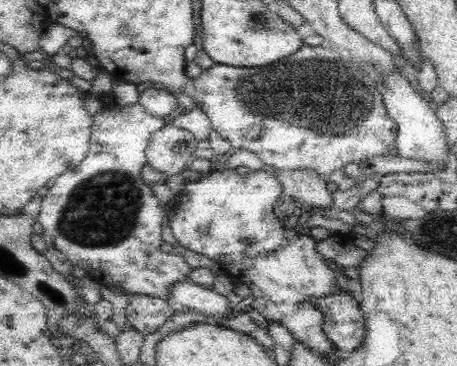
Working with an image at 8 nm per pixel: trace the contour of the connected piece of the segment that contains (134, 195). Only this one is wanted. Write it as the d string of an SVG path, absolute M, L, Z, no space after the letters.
M102 96L102 105L105 107L107 103L107 113L99 113L93 117L95 127L92 125L92 135L91 135L91 147L89 147L89 152L85 159L81 160L81 164L78 164L73 170L63 173L61 176L57 177L57 181L53 181L48 193L42 197L41 209L38 215L38 221L44 228L45 233L53 237L54 248L61 251L66 257L66 261L73 264L74 266L81 267L85 270L86 275L93 278L100 285L117 285L122 287L124 291L130 294L143 294L151 297L161 298L163 300L168 299L168 295L171 294L172 285L175 282L184 282L189 279L189 274L192 268L187 264L185 258L183 257L163 257L163 253L159 251L159 245L162 245L164 241L162 240L161 226L164 221L166 221L164 216L164 211L159 205L158 199L154 196L152 188L143 183L143 178L139 177L139 173L147 165L146 161L146 150L149 146L151 137L154 132L160 131L167 125L167 119L160 119L156 116L148 115L144 111L141 104L137 103L135 105L126 105L126 107L119 107L119 105L113 105L113 101L108 99L107 96Z

